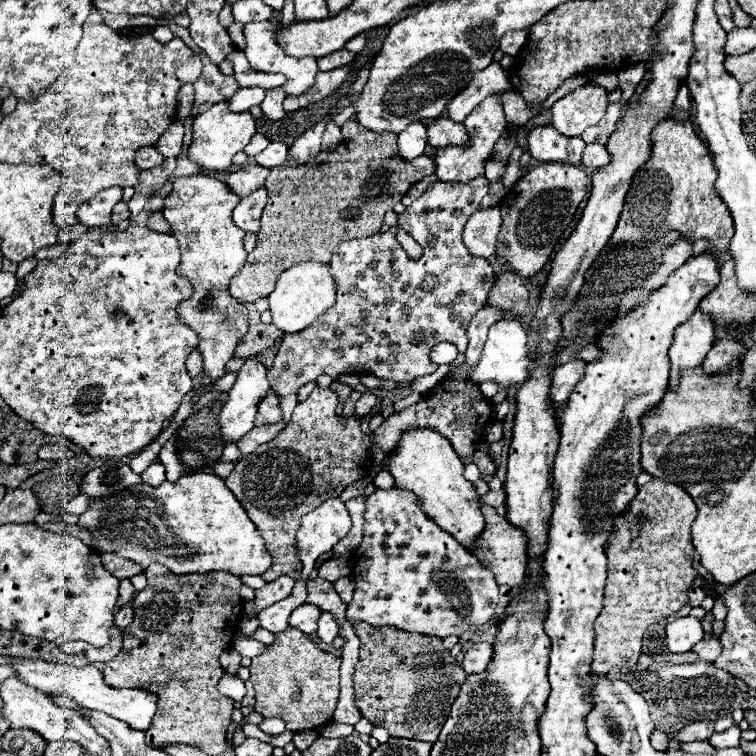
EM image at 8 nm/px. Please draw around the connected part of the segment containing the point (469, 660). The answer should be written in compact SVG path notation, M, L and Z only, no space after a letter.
M480 642L480 644L472 644L466 652L464 652L464 660L462 660L462 668L466 674L474 674L474 672L484 672L488 662L492 658L492 644L488 642Z

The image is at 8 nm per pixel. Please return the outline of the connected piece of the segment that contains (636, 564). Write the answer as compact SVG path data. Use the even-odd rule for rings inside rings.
M652 478L646 486L640 488L636 498L630 502L628 510L624 512L624 524L616 530L610 546L606 548L608 556L608 584L604 590L604 608L596 618L596 644L594 644L594 662L592 672L596 676L606 676L610 668L632 668L636 666L642 654L642 634L650 624L660 622L662 618L672 616L684 604L688 604L688 588L696 578L696 570L692 566L694 544L690 538L690 526L696 518L696 504L690 494L660 478ZM630 526L640 526L640 534L632 536Z

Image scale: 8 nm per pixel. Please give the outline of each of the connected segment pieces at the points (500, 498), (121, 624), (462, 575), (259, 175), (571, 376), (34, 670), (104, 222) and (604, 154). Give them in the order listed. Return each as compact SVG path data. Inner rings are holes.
M490 490L488 494L482 496L482 502L484 504L490 504L500 516L506 514L506 498L504 498L504 490Z
M126 604L126 606L122 606L122 608L118 610L118 614L116 614L114 626L116 626L120 632L124 632L124 628L128 628L128 624L132 622L132 616L134 616L132 604Z
M394 486L392 490L376 490L370 498L366 498L364 540L352 552L352 560L352 580L356 584L356 590L352 602L346 608L350 626L366 622L374 628L392 626L404 632L446 638L476 630L494 616L494 608L498 604L498 584L488 564L480 562L448 532L440 530L432 520L428 520L428 516L424 516L420 510L416 494L408 490Z
M246 164L234 172L228 172L224 174L224 182L228 184L228 188L238 196L238 198L244 198L248 194L252 194L254 190L262 188L264 186L264 180L268 176L268 168L264 166L258 166L258 164Z
M572 358L572 360L568 360L566 364L562 364L554 370L552 384L550 384L550 404L552 404L552 408L558 410L568 400L576 382L580 380L580 374L584 374L584 366L586 366L586 362Z
M14 658L14 664L12 664L18 674L20 674L20 680L34 686L36 690L42 690L46 694L66 694L70 698L74 698L78 704L82 704L84 708L90 708L90 710L98 710L98 712L104 712L108 716L114 716L122 722L126 722L128 726L132 726L134 730L142 730L146 732L152 724L152 716L156 712L156 696L152 692L146 692L146 690L140 690L140 688L128 688L128 690L118 690L118 688L110 688L104 684L102 680L102 672L88 664L88 666L82 666L82 668L74 668L74 666L68 666L68 664L52 664L52 662L44 662L44 660L30 660L30 658Z
M106 188L78 208L78 222L88 228L110 226L110 212L122 200L122 188Z
M588 144L588 146L584 148L582 164L584 164L586 168L596 170L596 168L606 166L608 162L610 162L610 154L608 154L606 146L602 146L602 144Z

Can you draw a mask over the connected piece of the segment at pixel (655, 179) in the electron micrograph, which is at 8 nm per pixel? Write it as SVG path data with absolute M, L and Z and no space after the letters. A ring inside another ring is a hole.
M666 118L666 122L660 122L652 130L652 154L632 178L624 210L610 242L654 242L668 230L678 230L690 242L708 238L714 250L726 250L732 240L734 226L728 208L714 192L714 182L716 166L712 166L712 154L694 132L692 122Z

